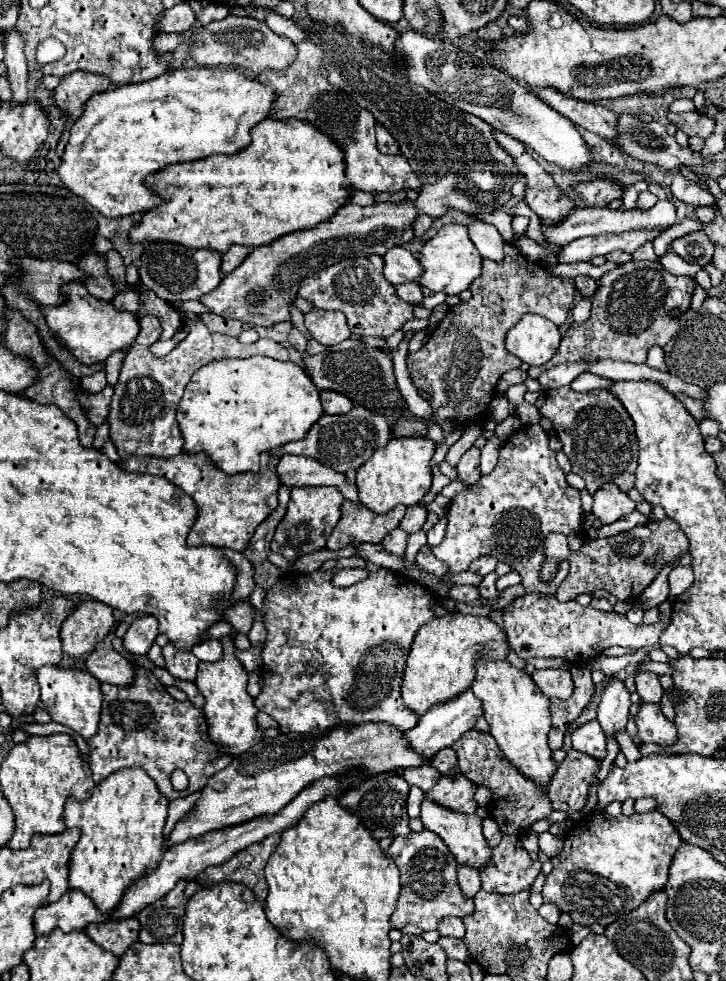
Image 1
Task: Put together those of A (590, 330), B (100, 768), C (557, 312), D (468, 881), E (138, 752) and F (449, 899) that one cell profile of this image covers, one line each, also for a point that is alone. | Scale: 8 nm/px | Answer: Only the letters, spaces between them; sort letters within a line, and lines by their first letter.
A
B E
C
D
F

